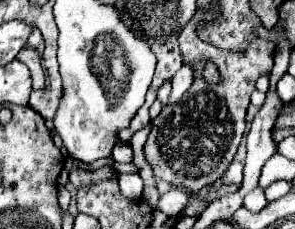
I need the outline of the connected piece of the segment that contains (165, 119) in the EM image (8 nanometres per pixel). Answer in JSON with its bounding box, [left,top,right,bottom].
[144,17,276,201]

